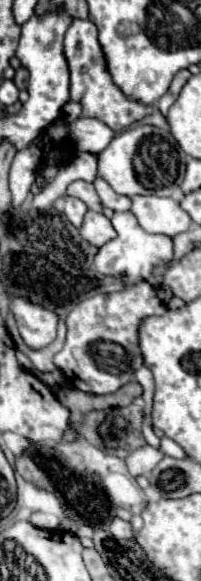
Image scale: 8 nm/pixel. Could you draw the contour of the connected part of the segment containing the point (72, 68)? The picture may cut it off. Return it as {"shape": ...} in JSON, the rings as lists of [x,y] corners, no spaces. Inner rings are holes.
{"shape":[[[72,19],[64,37],[64,57],[68,61],[68,71],[70,71],[70,101],[82,105],[82,117],[100,119],[112,131],[118,133],[150,113],[150,107],[126,99],[124,93],[112,83],[112,77],[106,69],[104,53],[98,43],[98,31],[92,21]]]}

